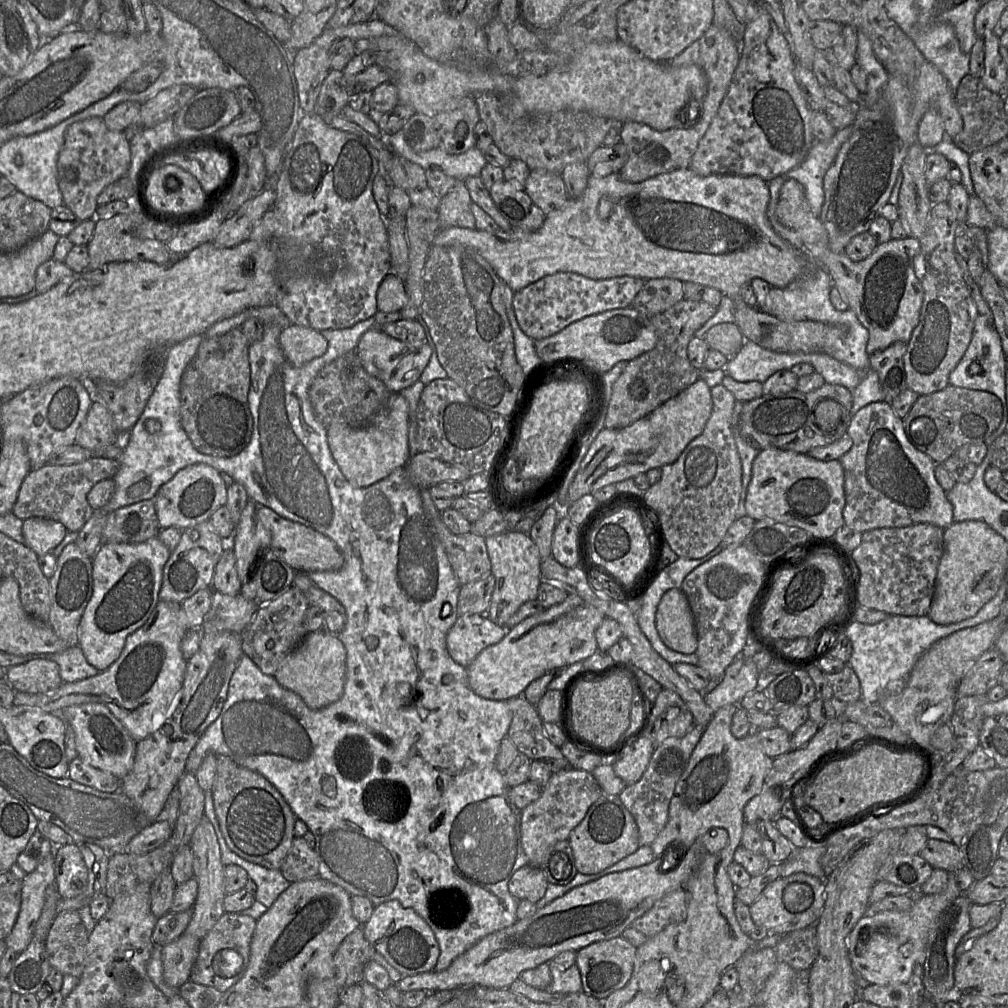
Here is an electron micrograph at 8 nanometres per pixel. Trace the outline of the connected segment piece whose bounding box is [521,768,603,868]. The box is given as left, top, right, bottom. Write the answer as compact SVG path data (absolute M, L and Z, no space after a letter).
M575 768L553 773L540 797L521 811L521 842L528 864L539 867L547 852L559 841L568 840L588 809L603 795L591 773Z

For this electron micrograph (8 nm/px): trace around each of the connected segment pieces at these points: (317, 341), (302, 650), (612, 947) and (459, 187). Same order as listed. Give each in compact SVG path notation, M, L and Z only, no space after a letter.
M294 324L282 330L279 343L287 360L296 367L322 356L328 346L320 331Z
M325 628L308 633L301 644L279 664L274 677L285 689L298 694L312 710L319 710L338 701L344 692L347 652L336 634Z
M622 936L595 942L578 950L575 964L581 974L581 991L603 1001L611 993L628 983L633 972L635 957L636 947Z
M458 180L440 200L438 208L440 229L448 227L475 229L471 204L472 200L464 181Z

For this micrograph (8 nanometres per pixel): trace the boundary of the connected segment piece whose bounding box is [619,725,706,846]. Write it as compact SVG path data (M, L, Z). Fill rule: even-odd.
M695 725L685 736L681 738L671 737L663 741L655 748L648 767L640 780L632 785L627 785L620 793L620 801L636 822L639 846L651 845L665 827L676 784L685 771L705 728L705 726Z

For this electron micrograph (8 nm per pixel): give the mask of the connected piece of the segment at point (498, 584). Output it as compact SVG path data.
M508 531L485 538L491 562L491 574L495 578L487 617L498 626L506 628L506 623L522 604L537 599L538 589L542 583L541 557L539 550L528 534Z

